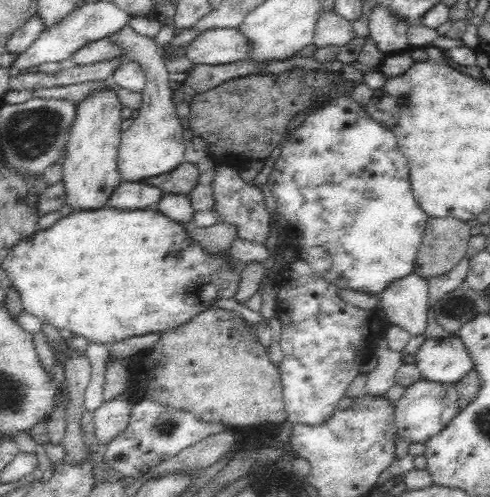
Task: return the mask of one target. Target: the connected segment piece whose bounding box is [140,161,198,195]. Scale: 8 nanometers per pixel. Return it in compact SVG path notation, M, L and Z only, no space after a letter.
M185 161L169 173L146 178L140 182L157 187L162 193L187 195L198 182L198 169L192 163Z

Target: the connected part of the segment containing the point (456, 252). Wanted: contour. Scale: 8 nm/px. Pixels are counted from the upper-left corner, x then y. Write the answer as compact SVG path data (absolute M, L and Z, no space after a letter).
M429 218L413 272L425 279L450 272L468 253L471 228L458 218Z

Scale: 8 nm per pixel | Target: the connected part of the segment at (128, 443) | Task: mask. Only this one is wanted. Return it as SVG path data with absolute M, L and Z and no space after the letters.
M142 396L133 403L127 425L109 440L106 448L100 449L101 462L107 464L107 468L115 470L116 474L122 476L121 478L131 481L140 478L163 460L176 456L206 435L219 433L225 429L221 422L220 424L204 422L184 409L164 406L150 397Z

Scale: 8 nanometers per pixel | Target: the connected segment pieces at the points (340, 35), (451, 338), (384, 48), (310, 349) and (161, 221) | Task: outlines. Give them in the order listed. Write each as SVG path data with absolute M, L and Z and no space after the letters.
M326 11L316 22L313 43L317 47L336 46L339 49L348 46L356 37L352 23L336 12Z
M456 334L426 338L414 354L422 379L454 383L473 369L473 364Z
M382 3L372 6L368 20L369 36L383 53L409 51L411 44L407 34L412 23L398 17Z
M300 258L280 271L274 279L277 288L276 315L280 320L280 346L284 357L277 364L287 419L315 425L330 418L362 364L374 354L373 342L380 334L377 312L344 302L336 284L318 276Z
M111 207L96 208L96 210L74 211L68 216L64 216L57 220L50 228L46 230L38 230L32 237L23 239L18 242L3 260L1 264L4 272L6 272L11 288L19 293L22 300L22 307L25 313L31 314L38 318L42 323L50 324L58 331L70 330L77 336L84 336L86 339L94 343L103 343L107 346L112 342L120 342L131 336L140 336L149 332L168 331L171 328L181 325L183 322L190 321L190 318L200 314L202 310L211 309L214 300L221 298L232 298L238 284L240 271L243 269L242 264L229 268L227 262L227 252L220 256L209 256L202 251L202 247L190 239L184 231L183 223L174 222L162 215L156 208L141 210L117 210Z

